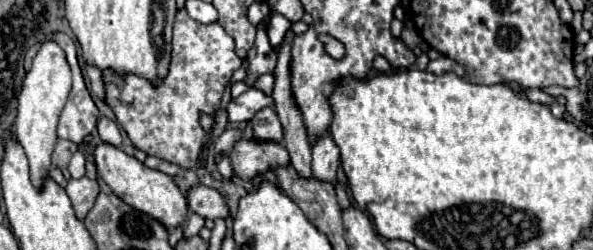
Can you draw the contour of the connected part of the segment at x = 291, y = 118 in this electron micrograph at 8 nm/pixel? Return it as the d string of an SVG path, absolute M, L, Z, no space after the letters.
M287 30L283 44L279 48L279 60L275 66L275 86L273 100L275 112L283 124L285 138L283 144L291 156L291 164L303 176L311 176L311 144L307 138L307 128L303 126L303 116L299 114L299 106L295 106L295 98L291 98L291 42L295 38L293 30Z

